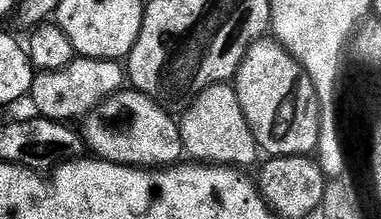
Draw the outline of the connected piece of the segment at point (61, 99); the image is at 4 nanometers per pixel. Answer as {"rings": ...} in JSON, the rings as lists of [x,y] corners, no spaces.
{"rings":[[[77,56],[66,67],[58,70],[37,72],[32,78],[30,102],[35,112],[47,121],[72,123],[83,119],[97,109],[107,97],[121,92],[126,85],[126,69],[120,61],[103,61],[97,57]]]}

